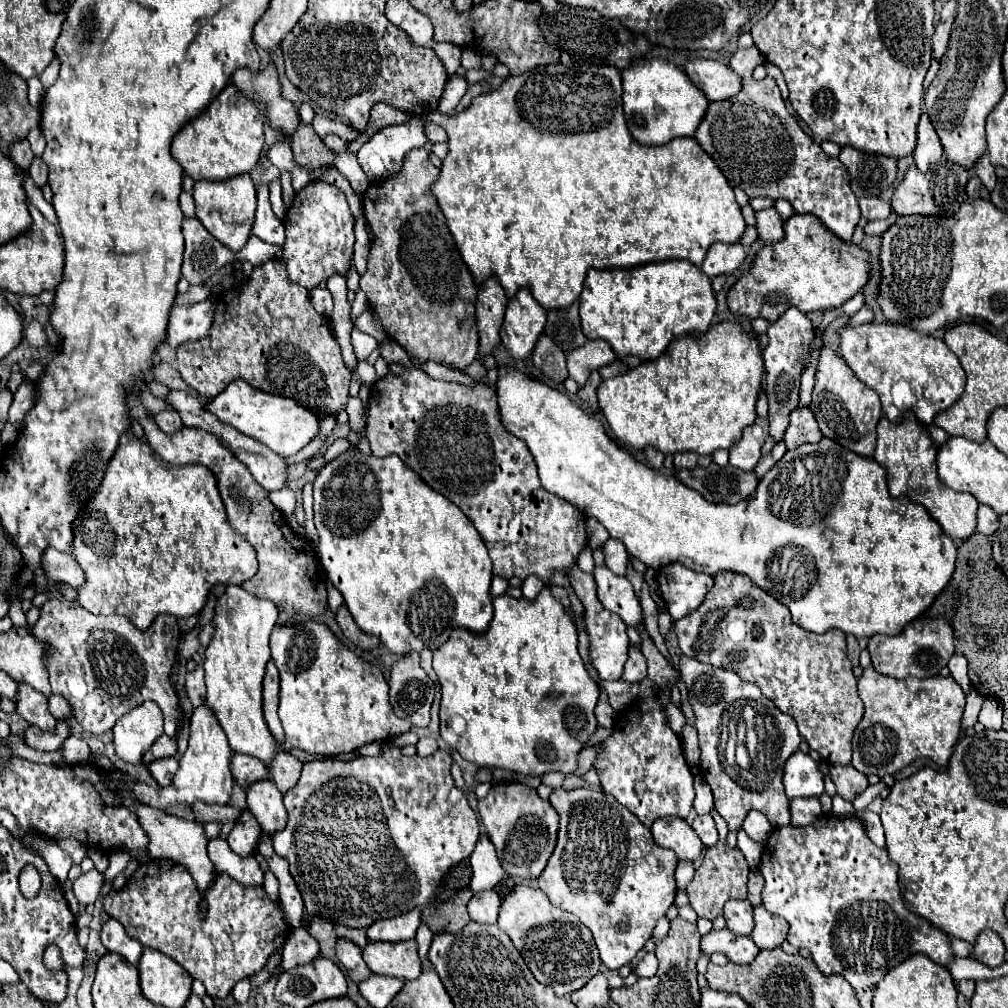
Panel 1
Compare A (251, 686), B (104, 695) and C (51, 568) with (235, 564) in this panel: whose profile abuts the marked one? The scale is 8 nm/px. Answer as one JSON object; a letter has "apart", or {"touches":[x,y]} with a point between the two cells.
{"A":{"touches":[234,584]},"B":{"touches":[126,616]},"C":{"touches":[81,570]}}

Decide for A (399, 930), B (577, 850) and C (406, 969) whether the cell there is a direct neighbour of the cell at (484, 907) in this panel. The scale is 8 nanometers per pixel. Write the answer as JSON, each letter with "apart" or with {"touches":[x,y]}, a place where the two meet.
{"A":"apart","B":"apart","C":"apart"}

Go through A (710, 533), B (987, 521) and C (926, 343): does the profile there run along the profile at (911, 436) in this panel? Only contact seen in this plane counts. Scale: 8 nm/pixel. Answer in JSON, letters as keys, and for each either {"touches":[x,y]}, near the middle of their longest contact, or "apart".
{"A":{"touches":[910,500]},"B":{"touches":[976,517]},"C":{"touches":[893,422]}}

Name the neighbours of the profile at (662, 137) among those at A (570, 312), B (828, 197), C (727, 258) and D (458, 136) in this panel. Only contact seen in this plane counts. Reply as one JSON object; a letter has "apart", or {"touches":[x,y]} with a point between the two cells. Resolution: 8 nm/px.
{"A":"apart","B":{"touches":[701,119]},"C":"apart","D":{"touches":[628,128]}}

